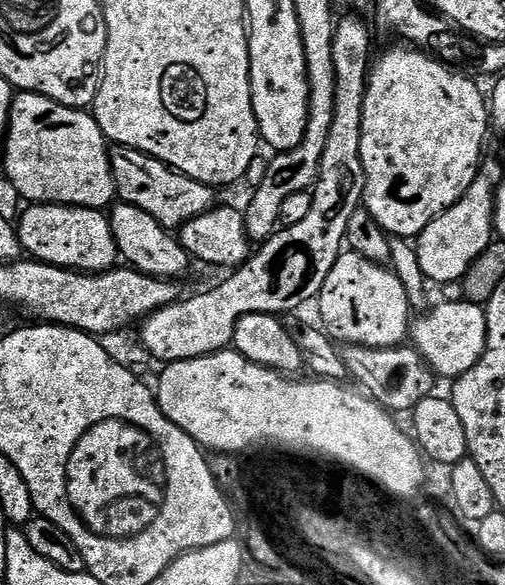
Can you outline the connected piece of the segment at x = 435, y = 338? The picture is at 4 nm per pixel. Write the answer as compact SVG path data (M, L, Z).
M466 301L440 302L438 306L420 314L414 320L409 335L412 340L415 338L413 347L423 355L435 375L444 375L448 381L454 381L479 363L487 347L487 312L480 304Z

